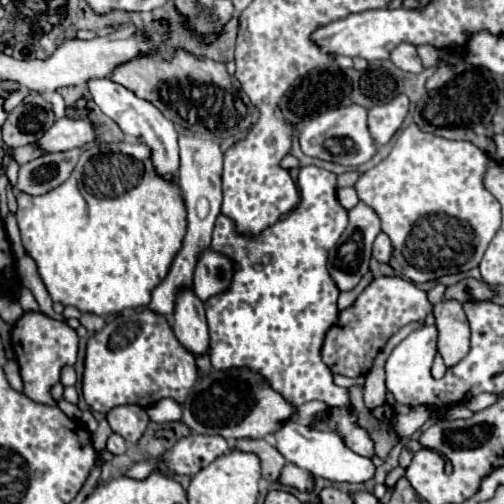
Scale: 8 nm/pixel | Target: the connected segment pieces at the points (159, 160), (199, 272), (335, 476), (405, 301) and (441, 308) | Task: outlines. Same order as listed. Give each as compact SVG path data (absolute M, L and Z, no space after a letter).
M108 77L90 79L86 85L90 89L94 103L100 107L102 113L106 113L110 119L114 119L126 135L142 137L142 141L152 149L152 163L154 163L156 171L166 179L176 177L176 173L178 173L178 133L174 129L174 123L170 119L166 119L152 103L136 97L132 91L114 83Z
M206 249L200 259L198 259L198 265L196 265L196 271L194 271L194 291L196 291L196 297L200 301L206 301L210 299L212 295L224 291L228 287L228 283L232 281L232 263L230 259L226 259L224 255L212 251L212 249Z
M288 419L274 433L274 447L294 465L310 471L316 477L324 477L328 481L346 481L346 483L366 483L374 479L376 467L372 459L356 455L334 431L318 431L308 423L300 423L296 419Z
M398 275L378 277L360 293L360 297L348 309L340 311L338 321L324 337L322 359L332 373L344 377L366 375L376 355L398 329L412 321L422 323L430 313L432 303L426 299L426 291L416 287L412 281Z
M440 301L434 305L438 329L438 353L446 367L456 365L470 351L470 327L458 301Z

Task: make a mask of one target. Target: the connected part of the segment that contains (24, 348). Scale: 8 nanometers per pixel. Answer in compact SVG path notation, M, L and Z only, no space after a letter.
M40 311L24 313L12 327L12 345L18 357L20 375L24 381L24 395L44 405L56 405L50 395L50 387L60 381L60 369L74 365L78 357L78 335L66 323L56 321Z

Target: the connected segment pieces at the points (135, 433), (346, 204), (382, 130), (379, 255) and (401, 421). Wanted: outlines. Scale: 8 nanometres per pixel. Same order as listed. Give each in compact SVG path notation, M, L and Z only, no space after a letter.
M140 405L114 407L112 411L106 413L106 419L108 419L112 431L122 435L126 439L126 443L136 443L150 423L146 409Z
M344 187L338 191L338 201L342 203L344 209L352 209L358 203L358 195L354 191L354 187Z
M398 95L386 105L368 109L368 129L378 145L386 145L392 135L400 129L404 117L408 115L408 97Z
M378 233L376 239L374 239L374 249L372 249L372 255L378 259L378 261L388 261L390 259L390 253L392 253L392 245L390 245L390 239L386 233Z
M414 407L407 415L398 415L394 433L400 439L410 439L414 431L418 431L430 417L428 407Z

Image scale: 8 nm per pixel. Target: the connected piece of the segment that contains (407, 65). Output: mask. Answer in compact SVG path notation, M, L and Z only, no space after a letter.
M400 43L392 55L390 55L390 61L400 67L402 71L408 71L408 73L420 73L424 67L422 67L422 61L416 53L416 47L410 45L410 43Z

